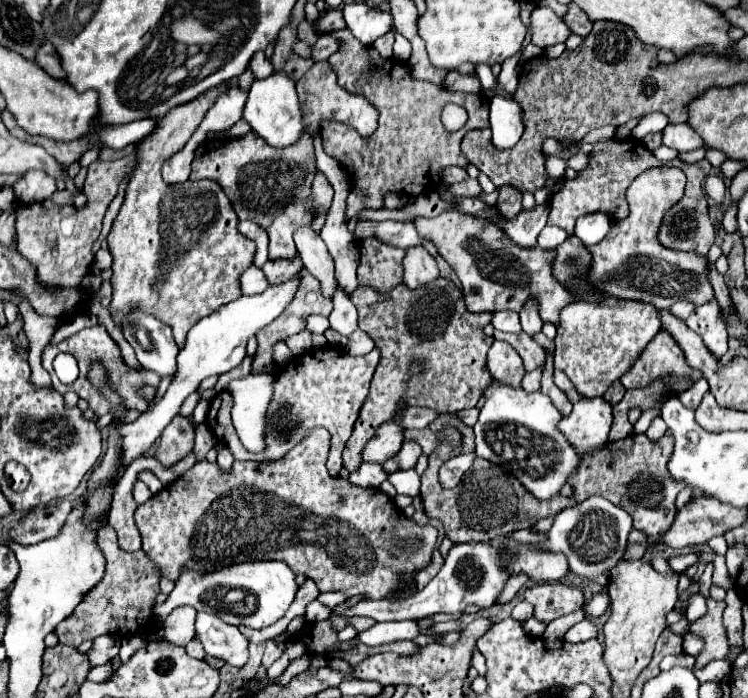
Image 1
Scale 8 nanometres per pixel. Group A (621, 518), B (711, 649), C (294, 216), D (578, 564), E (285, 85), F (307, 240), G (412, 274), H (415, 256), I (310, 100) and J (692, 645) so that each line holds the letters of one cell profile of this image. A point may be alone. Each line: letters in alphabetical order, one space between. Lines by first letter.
A D
B
C
E
F
G H
I
J

